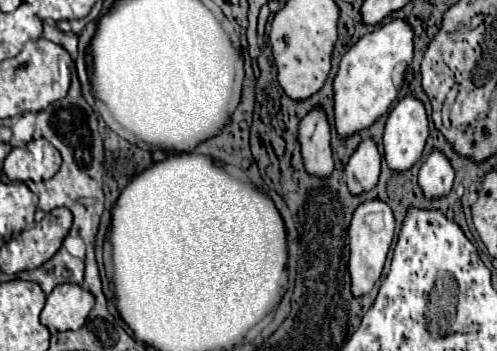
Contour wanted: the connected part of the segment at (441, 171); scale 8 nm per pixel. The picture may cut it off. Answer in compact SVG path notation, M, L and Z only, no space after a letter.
M434 150L418 172L418 184L424 192L424 198L436 200L446 196L452 188L452 180L454 180L454 170L450 166L450 160L442 156L442 152Z

